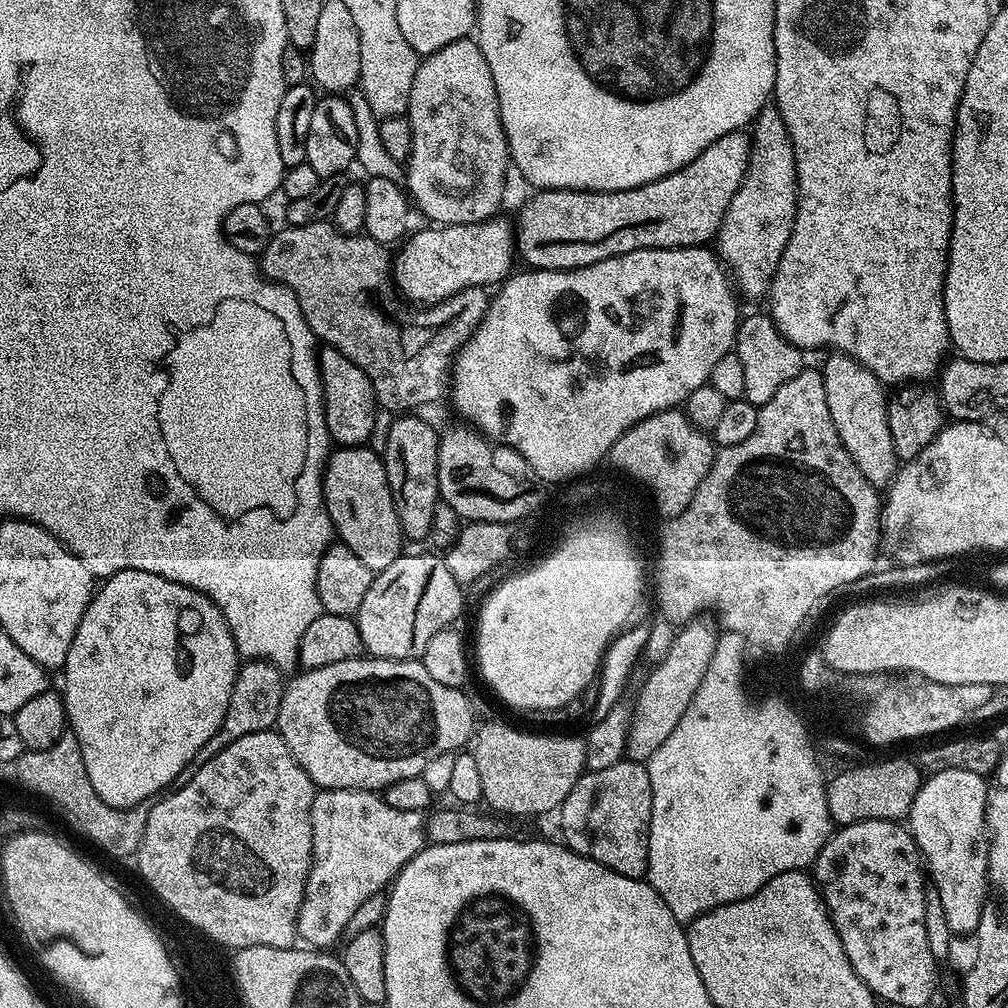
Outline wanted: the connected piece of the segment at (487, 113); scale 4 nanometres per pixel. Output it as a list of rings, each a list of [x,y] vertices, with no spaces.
[[[459,39],[421,61],[411,86],[406,115],[414,137],[404,166],[404,184],[413,205],[432,219],[429,221],[442,226],[493,219],[502,204],[508,168],[510,172],[510,154],[505,128],[501,125],[497,87],[475,39]]]

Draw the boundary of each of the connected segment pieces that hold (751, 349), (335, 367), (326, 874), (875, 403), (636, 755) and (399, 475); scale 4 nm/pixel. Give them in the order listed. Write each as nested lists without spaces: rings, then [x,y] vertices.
[[[756,312],[753,316],[745,315],[741,319],[738,330],[736,331],[736,343],[734,351],[738,354],[738,359],[742,361],[744,369],[746,390],[744,399],[754,405],[762,405],[770,402],[774,398],[774,393],[781,386],[790,382],[794,374],[803,372],[806,367],[804,361],[805,353],[776,329],[776,323],[772,321],[771,315]]]
[[[323,345],[317,353],[321,388],[324,394],[324,417],[329,439],[339,447],[363,447],[376,426],[378,405],[373,383],[364,370],[359,369],[344,354]]]
[[[325,788],[317,791],[314,806],[310,808],[312,827],[312,868],[304,887],[304,901],[296,919],[299,939],[317,950],[327,949],[336,939],[348,931],[350,918],[354,918],[358,906],[371,896],[387,889],[396,875],[426,846],[426,816],[424,812],[394,810],[383,795],[367,792],[365,788]]]
[[[833,351],[828,355],[832,356],[825,358],[824,365],[819,365],[818,371],[822,374],[822,386],[826,386],[826,406],[830,406],[834,430],[838,430],[842,446],[846,446],[850,458],[865,478],[877,486],[887,486],[898,471],[898,461],[894,438],[890,438],[890,403],[884,397],[885,385],[869,368],[845,352]]]
[[[704,618],[689,620],[679,629],[680,632],[672,640],[672,645],[664,652],[660,665],[649,674],[640,688],[640,697],[634,700],[632,724],[628,727],[627,759],[646,762],[670,738],[674,726],[686,714],[686,706],[694,698],[698,686],[704,681],[706,666],[710,666],[710,658],[714,658],[718,632],[715,627],[704,621]]]
[[[400,414],[388,428],[388,437],[382,447],[382,459],[386,466],[386,478],[390,482],[390,494],[394,498],[394,510],[398,514],[400,531],[412,540],[427,541],[430,521],[436,505],[441,503],[438,486],[438,446],[440,432],[427,424],[420,414]]]

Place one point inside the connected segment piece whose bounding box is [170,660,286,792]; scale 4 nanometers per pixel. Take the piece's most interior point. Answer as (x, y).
(258, 689)

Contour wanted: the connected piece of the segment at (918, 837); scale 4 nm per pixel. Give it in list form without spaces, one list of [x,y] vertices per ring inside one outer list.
[[[944,769],[933,772],[921,783],[918,794],[910,806],[906,817],[906,827],[911,832],[916,848],[920,851],[926,865],[930,884],[942,902],[942,914],[946,914],[946,922],[950,930],[957,936],[975,933],[978,922],[982,918],[982,910],[986,907],[984,900],[990,893],[988,879],[988,780],[969,770]]]

